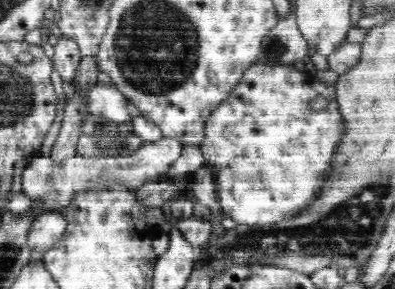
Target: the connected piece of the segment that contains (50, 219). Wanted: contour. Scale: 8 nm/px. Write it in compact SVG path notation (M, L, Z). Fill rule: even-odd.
M60 213L40 214L34 220L34 225L28 235L30 248L46 253L62 239L66 227L68 227L66 216L60 216Z

